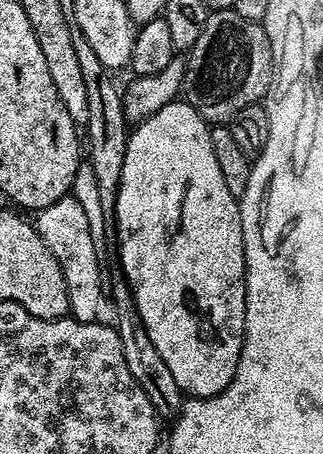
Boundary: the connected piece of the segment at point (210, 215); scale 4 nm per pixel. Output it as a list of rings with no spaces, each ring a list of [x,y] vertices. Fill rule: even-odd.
[[[172,102],[145,117],[130,129],[125,150],[125,166],[121,170],[118,204],[115,207],[115,231],[119,244],[119,264],[121,274],[126,277],[127,285],[135,299],[137,310],[141,314],[141,322],[157,346],[157,354],[169,366],[169,374],[177,378],[177,386],[191,398],[215,396],[229,382],[233,382],[233,374],[237,374],[237,362],[243,349],[243,331],[245,330],[245,246],[241,234],[241,214],[238,199],[229,194],[229,186],[225,186],[225,178],[221,175],[221,166],[217,166],[217,157],[213,155],[211,128],[208,121],[193,105],[186,102]]]

